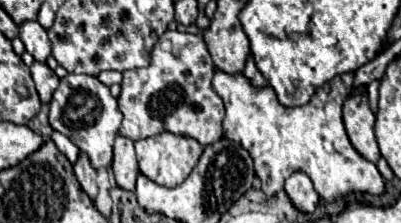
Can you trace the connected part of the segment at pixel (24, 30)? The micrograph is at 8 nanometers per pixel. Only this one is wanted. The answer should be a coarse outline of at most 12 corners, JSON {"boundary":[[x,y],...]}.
{"boundary":[[36,20],[20,24],[20,38],[34,60],[46,62],[50,40]]}

